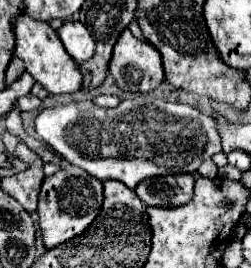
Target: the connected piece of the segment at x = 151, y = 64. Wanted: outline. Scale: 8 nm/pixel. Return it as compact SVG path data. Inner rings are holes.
M124 29L122 35L118 37L118 41L114 45L114 51L112 51L112 59L110 59L108 71L116 79L116 85L122 91L130 91L130 93L154 91L164 81L164 69L162 69L160 53L156 51L156 47L152 43L136 39L130 33L130 29Z

